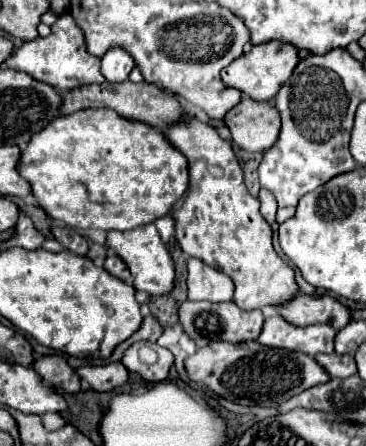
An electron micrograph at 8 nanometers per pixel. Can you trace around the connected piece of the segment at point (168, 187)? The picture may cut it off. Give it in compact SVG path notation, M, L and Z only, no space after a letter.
M109 107L81 109L71 115L57 117L45 131L33 135L17 163L19 175L31 185L41 209L69 227L97 227L103 231L129 231L147 225L167 213L187 191L187 159L169 145L165 135L145 123L137 123L117 115Z

